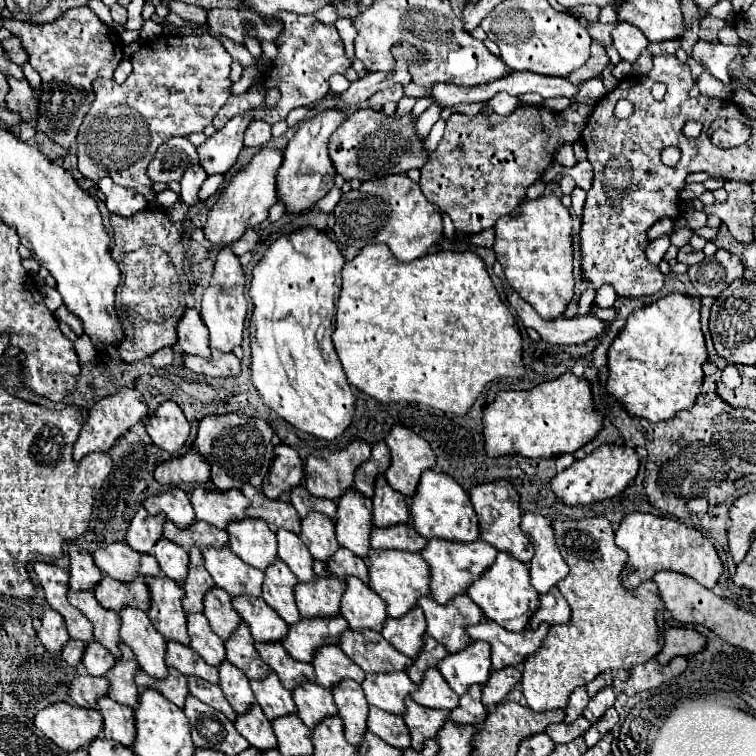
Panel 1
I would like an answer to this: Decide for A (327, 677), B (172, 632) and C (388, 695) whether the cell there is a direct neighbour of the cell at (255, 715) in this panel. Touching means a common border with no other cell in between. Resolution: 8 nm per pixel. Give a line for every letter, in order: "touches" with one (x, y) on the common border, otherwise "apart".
A: apart
B: apart
C: apart

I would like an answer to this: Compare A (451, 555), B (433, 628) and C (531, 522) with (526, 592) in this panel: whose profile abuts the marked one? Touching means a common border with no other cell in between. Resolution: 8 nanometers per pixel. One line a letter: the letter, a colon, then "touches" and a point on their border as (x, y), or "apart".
A: touches (481, 572)
B: touches (475, 603)
C: touches (529, 580)

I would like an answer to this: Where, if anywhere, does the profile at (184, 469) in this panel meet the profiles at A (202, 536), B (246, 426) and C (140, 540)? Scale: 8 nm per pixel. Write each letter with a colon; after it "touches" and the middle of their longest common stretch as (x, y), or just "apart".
A: apart
B: touches (205, 459)
C: apart

